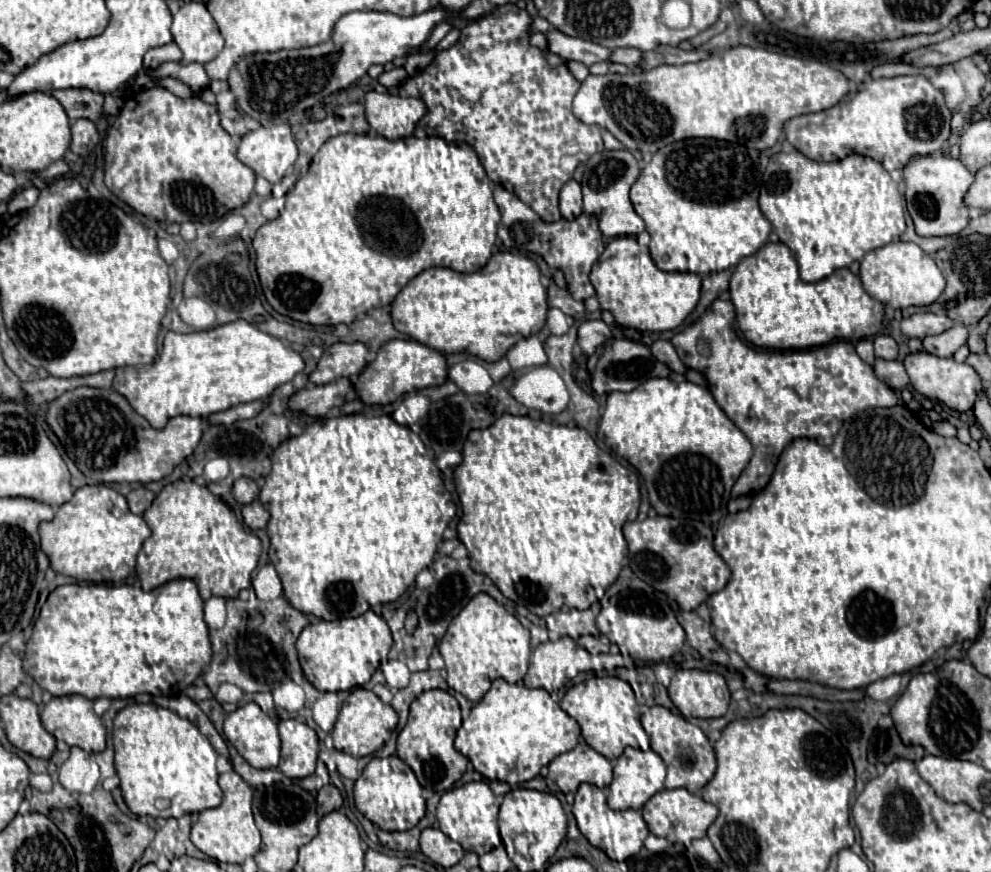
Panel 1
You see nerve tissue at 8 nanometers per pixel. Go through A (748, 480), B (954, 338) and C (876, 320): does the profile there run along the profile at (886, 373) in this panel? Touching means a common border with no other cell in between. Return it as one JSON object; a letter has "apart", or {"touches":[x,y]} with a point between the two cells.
{"A":{"touches":[882,380]},"B":"apart","C":"apart"}

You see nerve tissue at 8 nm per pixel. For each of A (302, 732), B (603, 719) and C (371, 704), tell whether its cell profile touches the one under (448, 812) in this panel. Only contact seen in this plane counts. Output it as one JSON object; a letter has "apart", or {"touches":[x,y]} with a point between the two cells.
{"A":"apart","B":"apart","C":"apart"}

